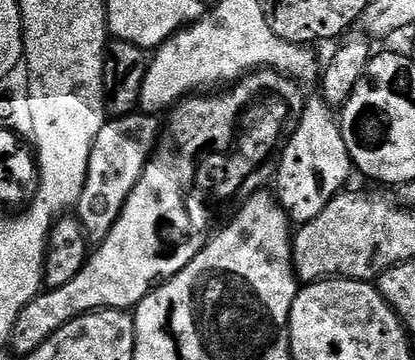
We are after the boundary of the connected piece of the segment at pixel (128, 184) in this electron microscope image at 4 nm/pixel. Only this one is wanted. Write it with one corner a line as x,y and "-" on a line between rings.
132,112
123,118
112,117
101,128
93,144
87,183
77,207
77,217
83,223
84,231
92,243
98,244
109,236
133,188
141,180
147,163
156,153
157,143
160,141
159,120
146,112

